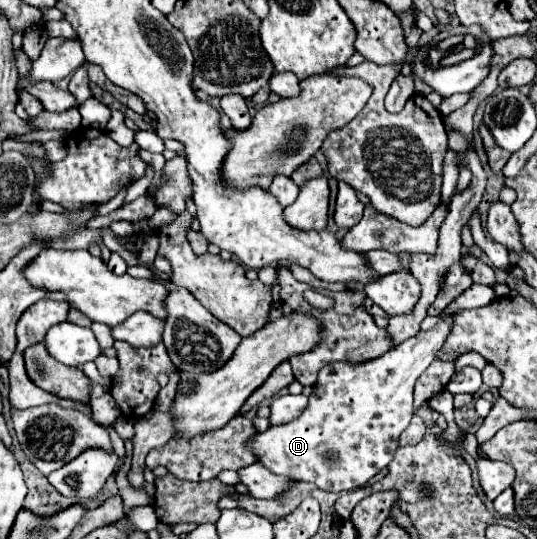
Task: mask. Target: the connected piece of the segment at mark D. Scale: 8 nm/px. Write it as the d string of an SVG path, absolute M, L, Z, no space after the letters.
M454 313L444 315L430 331L420 331L374 361L326 365L312 387L308 409L292 423L270 427L252 439L252 451L256 451L258 461L276 475L314 483L332 493L368 485L394 459L398 437L414 415L414 383L436 359L438 349L452 331L452 321Z

